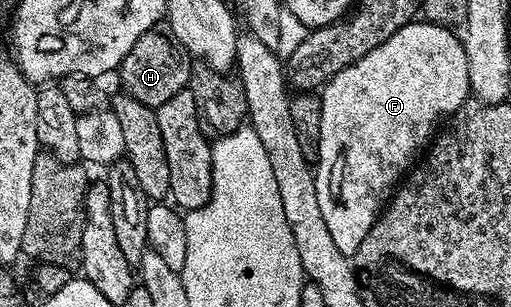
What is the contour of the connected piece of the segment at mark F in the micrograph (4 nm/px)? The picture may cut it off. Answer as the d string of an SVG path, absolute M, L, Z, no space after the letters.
M435 21L410 22L402 29L398 29L398 33L394 33L394 37L382 41L382 45L378 45L378 49L370 49L370 53L366 53L366 57L362 57L358 61L354 61L354 65L342 69L342 73L338 73L329 83L324 84L319 92L320 108L322 109L322 133L320 134L318 157L314 160L316 192L318 193L318 205L322 209L322 217L326 217L326 225L334 237L334 245L338 245L338 249L342 249L344 255L349 257L355 255L358 245L362 245L366 233L370 233L370 229L376 223L381 211L384 210L392 192L401 182L402 176L413 166L417 156L429 146L434 132L441 126L439 123L444 118L445 122L449 117L455 115L458 108L463 103L467 103L470 98L470 69L466 65L464 41L457 32L455 35L452 31L455 30L451 26Z

